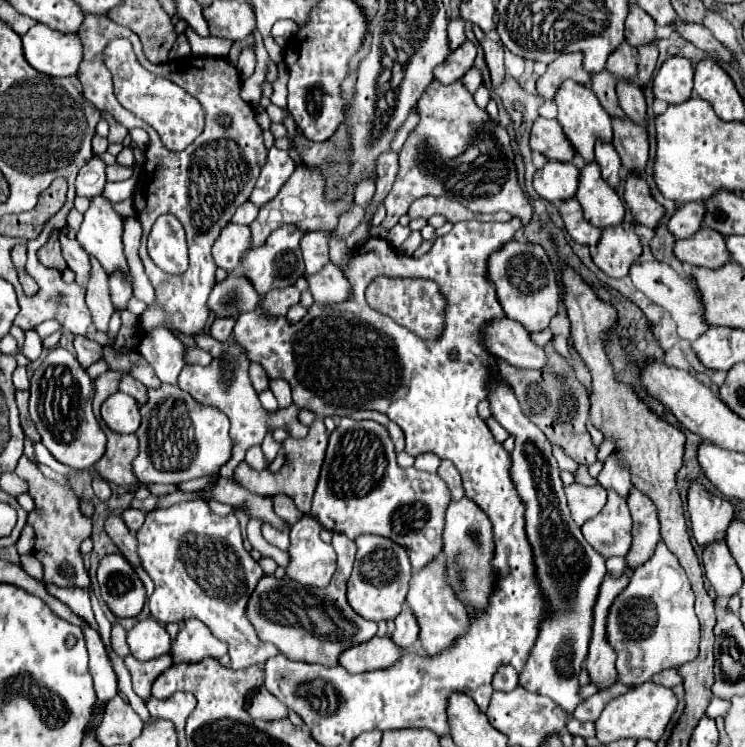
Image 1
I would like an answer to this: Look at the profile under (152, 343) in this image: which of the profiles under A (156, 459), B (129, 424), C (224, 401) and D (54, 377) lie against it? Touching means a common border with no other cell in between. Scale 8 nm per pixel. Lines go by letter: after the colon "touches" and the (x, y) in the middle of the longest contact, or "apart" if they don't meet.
A: touches (169, 383)
B: apart
C: touches (178, 374)
D: apart

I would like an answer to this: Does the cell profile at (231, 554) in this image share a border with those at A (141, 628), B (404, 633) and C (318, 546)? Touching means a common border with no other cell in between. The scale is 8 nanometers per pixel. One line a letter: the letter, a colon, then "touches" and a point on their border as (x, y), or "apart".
A: touches (158, 621)
B: apart
C: apart

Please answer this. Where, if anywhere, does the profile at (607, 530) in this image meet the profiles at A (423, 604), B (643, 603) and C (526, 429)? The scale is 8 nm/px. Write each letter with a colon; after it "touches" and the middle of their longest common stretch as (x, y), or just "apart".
A: apart
B: apart
C: touches (591, 544)

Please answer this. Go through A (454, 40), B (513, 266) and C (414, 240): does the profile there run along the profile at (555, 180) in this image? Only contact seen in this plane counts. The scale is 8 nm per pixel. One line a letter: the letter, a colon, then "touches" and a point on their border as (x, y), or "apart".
A: apart
B: apart
C: apart

